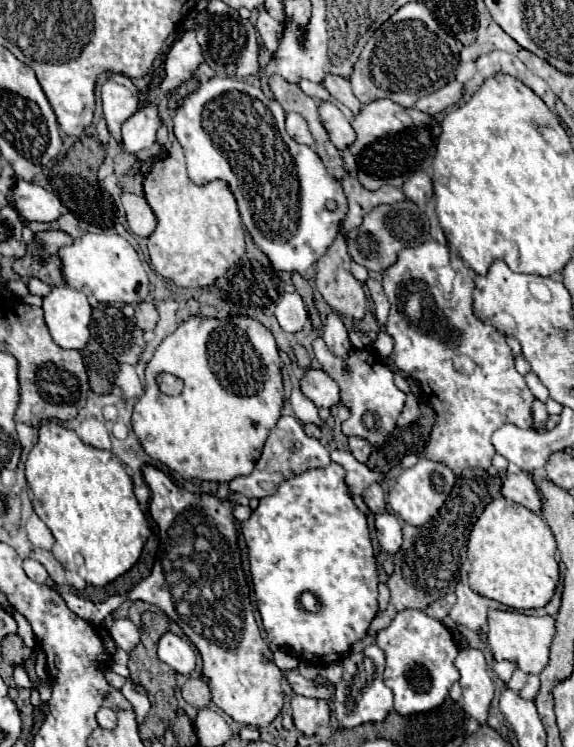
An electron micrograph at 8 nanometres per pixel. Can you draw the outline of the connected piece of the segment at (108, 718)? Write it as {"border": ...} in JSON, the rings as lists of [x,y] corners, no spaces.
{"border":[[[102,706],[102,708],[96,712],[96,720],[98,720],[100,728],[114,728],[114,722],[116,722],[114,712],[112,712],[110,708],[106,708],[106,706]]]}

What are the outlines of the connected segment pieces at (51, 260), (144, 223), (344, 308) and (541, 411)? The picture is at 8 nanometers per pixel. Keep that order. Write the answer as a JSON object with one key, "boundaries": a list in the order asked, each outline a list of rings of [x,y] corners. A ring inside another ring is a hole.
{"boundaries":[[[[40,232],[28,246],[26,254],[14,262],[14,272],[22,278],[38,278],[50,286],[60,286],[62,272],[58,266],[58,250],[68,246],[72,238],[66,232]]],[[[130,192],[122,194],[122,206],[126,210],[126,220],[128,220],[128,228],[140,236],[140,238],[148,238],[154,228],[156,228],[156,218],[152,208],[148,206],[144,196],[136,196]]],[[[340,224],[334,242],[326,250],[326,254],[316,262],[316,288],[320,290],[322,298],[328,302],[328,306],[332,310],[338,310],[346,318],[360,320],[364,316],[364,312],[366,312],[366,304],[368,302],[366,302],[362,284],[350,274],[350,264],[352,264],[352,260],[348,256],[346,240],[344,240],[344,230],[342,230],[342,224]]],[[[536,400],[534,402],[534,428],[538,430],[538,432],[542,432],[542,422],[548,418],[548,414],[546,414],[546,408],[544,408],[544,402],[540,402],[540,400]]]]}

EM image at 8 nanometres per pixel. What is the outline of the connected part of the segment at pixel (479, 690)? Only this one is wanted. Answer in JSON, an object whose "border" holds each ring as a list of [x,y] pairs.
{"border":[[[462,648],[454,666],[460,672],[464,712],[476,718],[480,724],[486,724],[488,708],[494,698],[494,680],[486,666],[484,654],[476,648]]]}

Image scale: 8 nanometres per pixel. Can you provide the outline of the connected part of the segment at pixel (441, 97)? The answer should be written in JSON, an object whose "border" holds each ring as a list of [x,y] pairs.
{"border":[[[448,82],[444,88],[436,90],[434,94],[428,94],[426,98],[420,98],[414,104],[414,108],[424,112],[424,114],[434,116],[434,114],[446,110],[448,106],[456,104],[460,100],[460,96],[462,96],[462,86],[458,82]]]}

